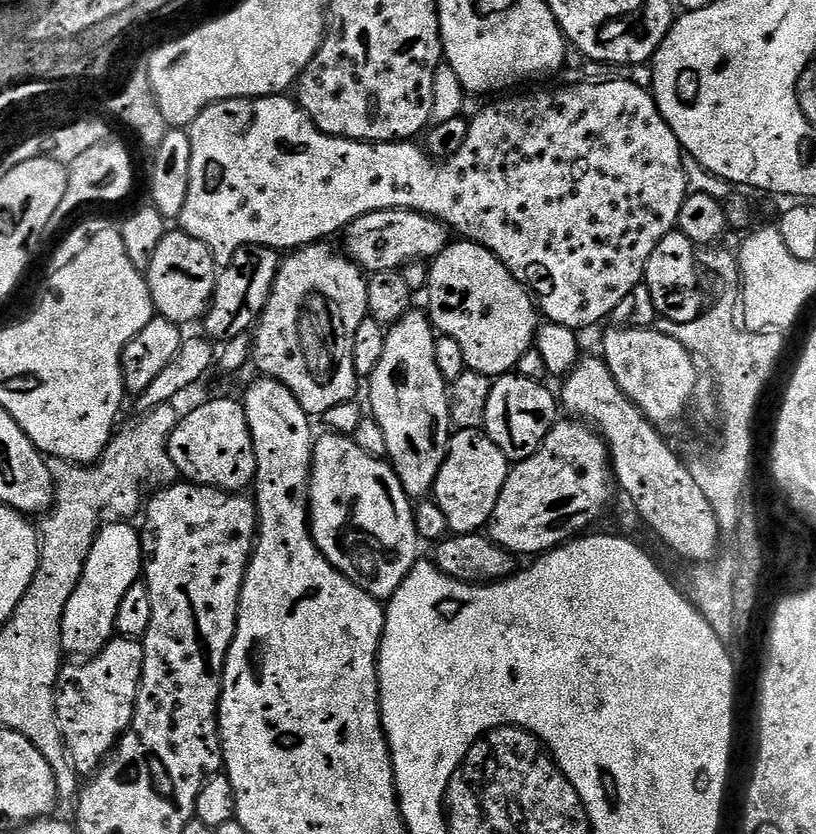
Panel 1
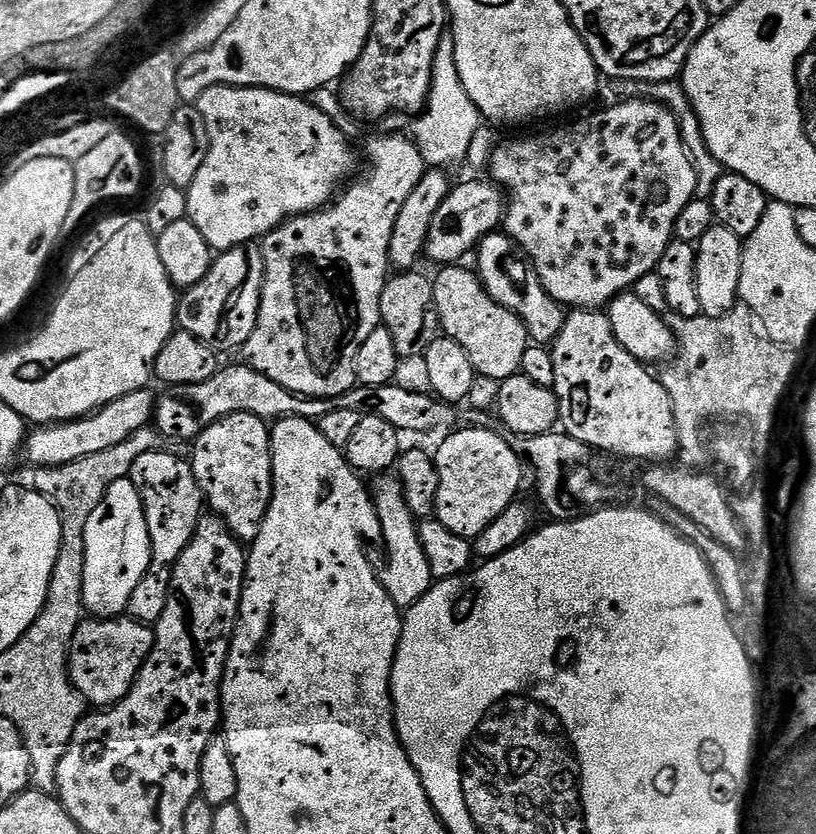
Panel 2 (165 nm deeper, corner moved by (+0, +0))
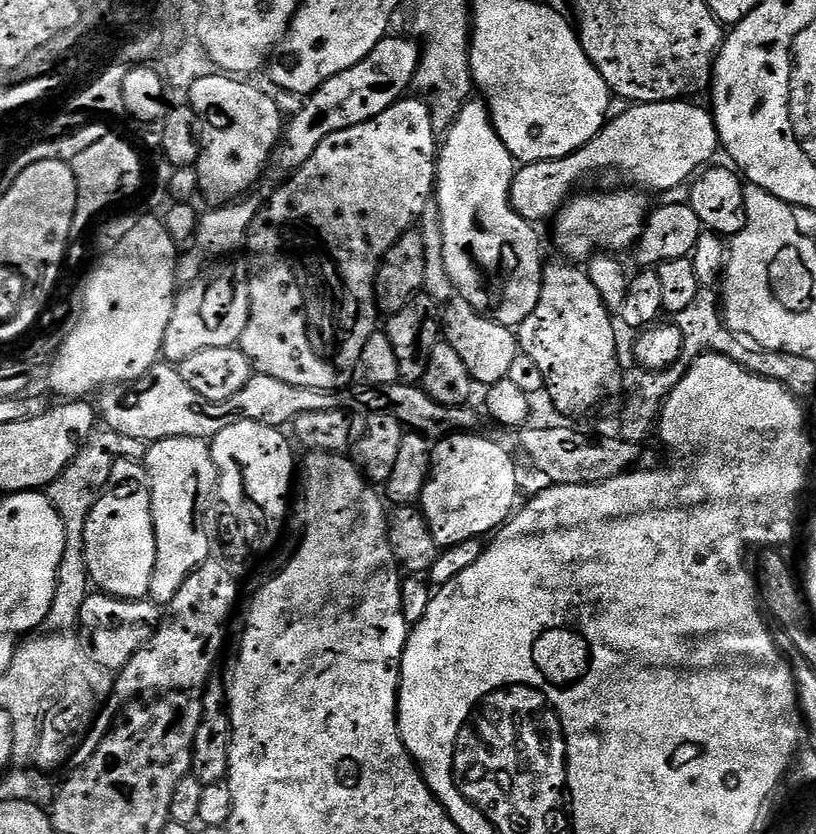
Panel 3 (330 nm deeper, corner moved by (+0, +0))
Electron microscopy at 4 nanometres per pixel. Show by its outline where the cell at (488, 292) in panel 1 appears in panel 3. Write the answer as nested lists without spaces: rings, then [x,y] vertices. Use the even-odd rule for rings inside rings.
[[[456,298],[443,309],[442,336],[447,344],[456,351],[458,358],[462,358],[466,370],[471,374],[477,385],[491,386],[497,384],[499,380],[508,379],[510,366],[514,366],[514,358],[518,355],[518,336],[509,325],[499,324],[498,321],[493,320],[481,309],[473,308],[467,300]]]

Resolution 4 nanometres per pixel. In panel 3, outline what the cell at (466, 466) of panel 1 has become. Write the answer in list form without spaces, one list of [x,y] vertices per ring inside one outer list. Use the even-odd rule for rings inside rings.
[[[480,434],[446,436],[437,439],[432,449],[432,468],[418,504],[441,549],[495,533],[517,507],[520,476],[511,454],[502,445],[476,435]]]

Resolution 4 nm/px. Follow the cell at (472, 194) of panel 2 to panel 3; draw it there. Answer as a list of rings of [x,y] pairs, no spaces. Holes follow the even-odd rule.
[[[681,98],[657,104],[633,103],[625,108],[628,109],[621,116],[613,115],[603,130],[574,154],[517,167],[511,190],[516,211],[533,222],[551,221],[579,189],[576,187],[599,172],[617,172],[633,185],[668,192],[679,184],[687,185],[701,169],[713,163],[712,155],[716,148],[718,152],[721,142],[713,113],[707,107],[699,108],[696,102]]]

